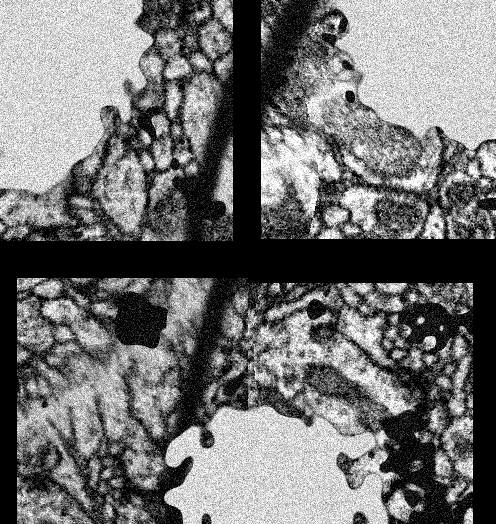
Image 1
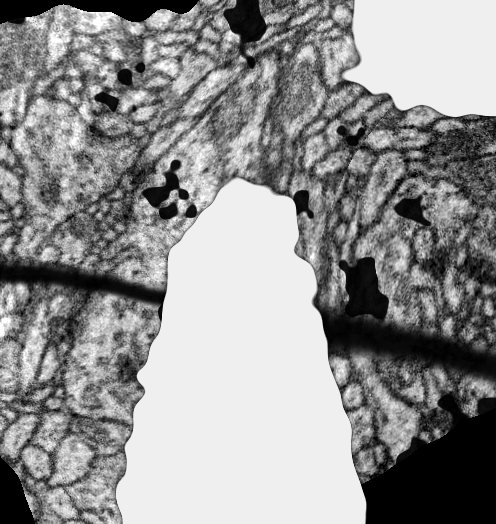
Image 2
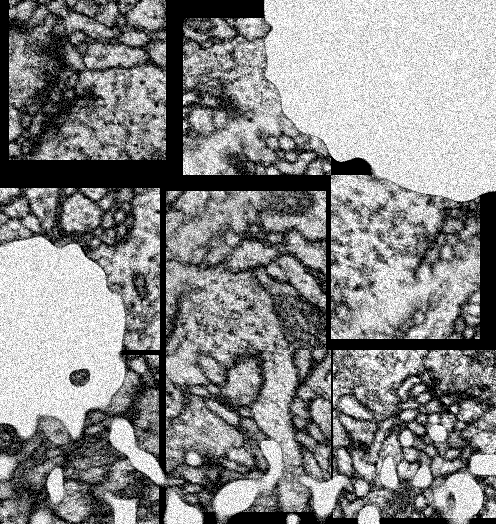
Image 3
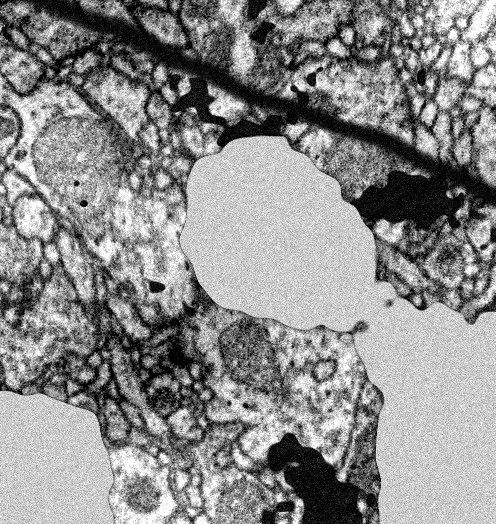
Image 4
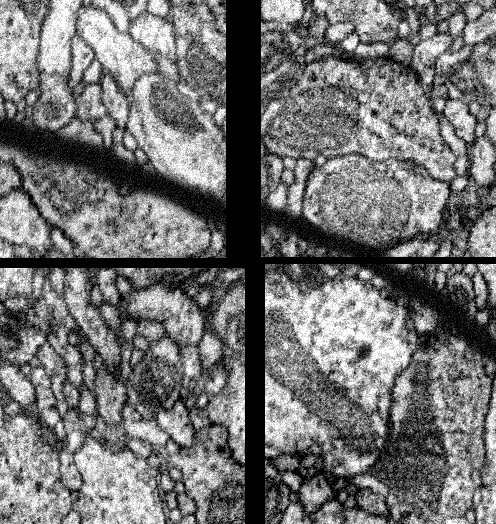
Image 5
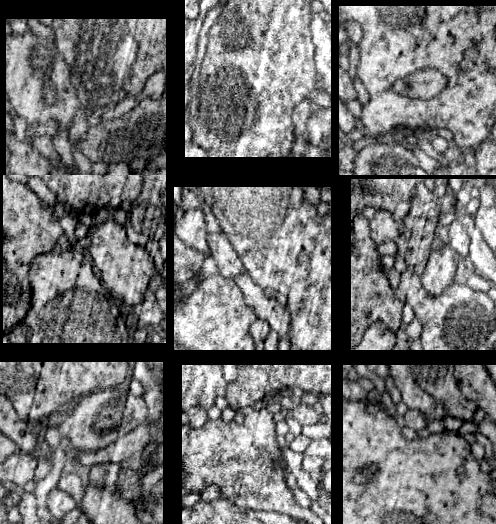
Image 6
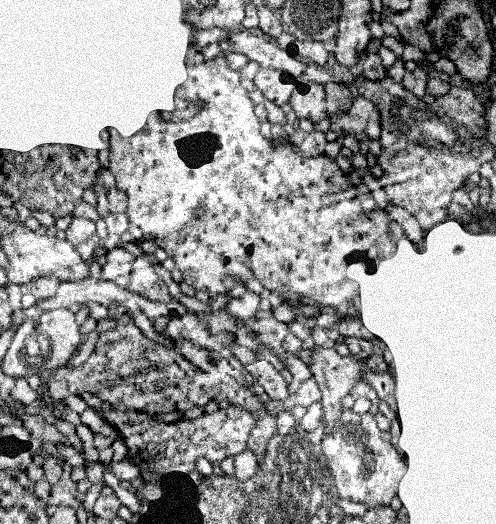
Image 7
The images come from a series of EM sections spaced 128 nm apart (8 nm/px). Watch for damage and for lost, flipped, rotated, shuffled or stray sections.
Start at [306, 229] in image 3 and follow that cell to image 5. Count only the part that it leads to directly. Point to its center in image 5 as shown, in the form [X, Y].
[190, 155]

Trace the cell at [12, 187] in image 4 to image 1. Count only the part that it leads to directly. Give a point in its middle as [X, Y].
[13, 234]

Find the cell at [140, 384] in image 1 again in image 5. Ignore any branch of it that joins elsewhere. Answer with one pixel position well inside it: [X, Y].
[111, 396]

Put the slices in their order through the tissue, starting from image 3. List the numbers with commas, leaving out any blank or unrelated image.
3, 2, 7, 6, 4, 5, 1

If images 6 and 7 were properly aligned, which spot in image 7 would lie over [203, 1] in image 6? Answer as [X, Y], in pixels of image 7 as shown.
[109, 181]

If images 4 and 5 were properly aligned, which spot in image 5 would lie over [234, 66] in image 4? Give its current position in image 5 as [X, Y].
[207, 62]

